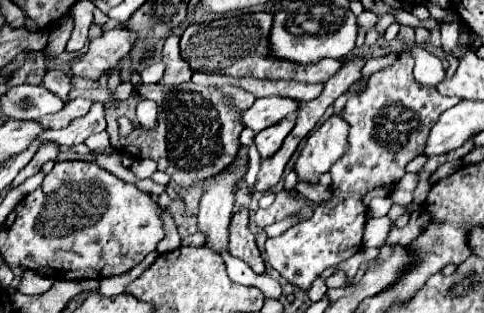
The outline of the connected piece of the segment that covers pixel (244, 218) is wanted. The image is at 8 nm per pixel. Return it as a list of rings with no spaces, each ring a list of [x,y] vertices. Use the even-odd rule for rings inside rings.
[[[243,208],[233,214],[231,226],[229,226],[231,238],[229,238],[229,252],[231,256],[243,260],[249,264],[249,268],[257,274],[263,274],[265,262],[261,258],[261,252],[255,242],[255,234],[249,230],[249,210]]]

